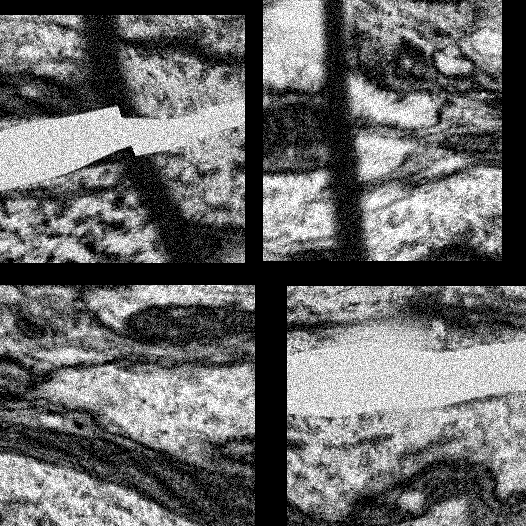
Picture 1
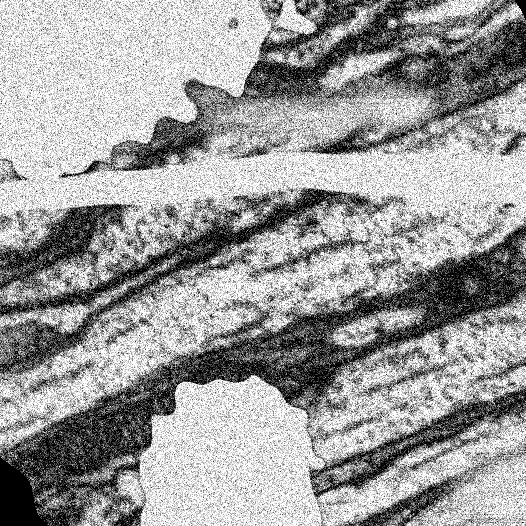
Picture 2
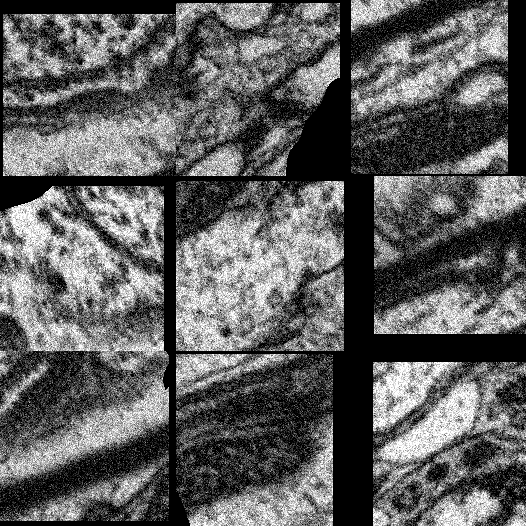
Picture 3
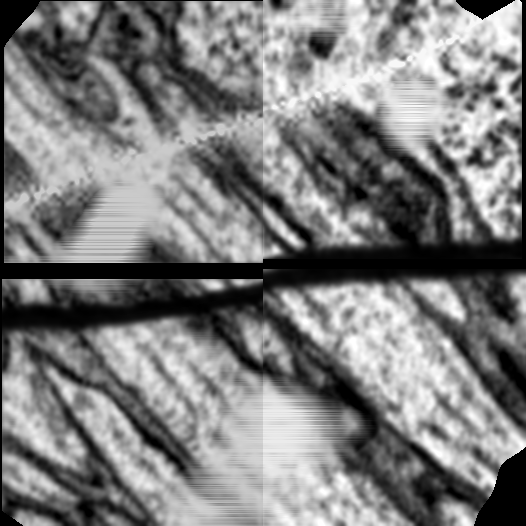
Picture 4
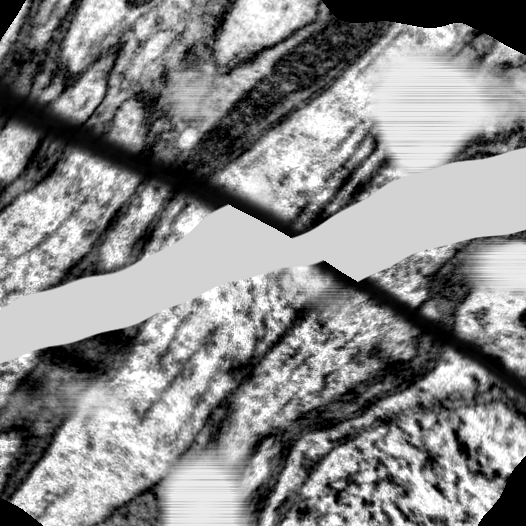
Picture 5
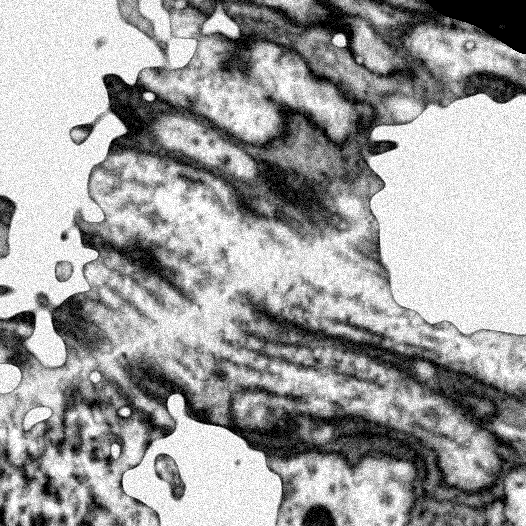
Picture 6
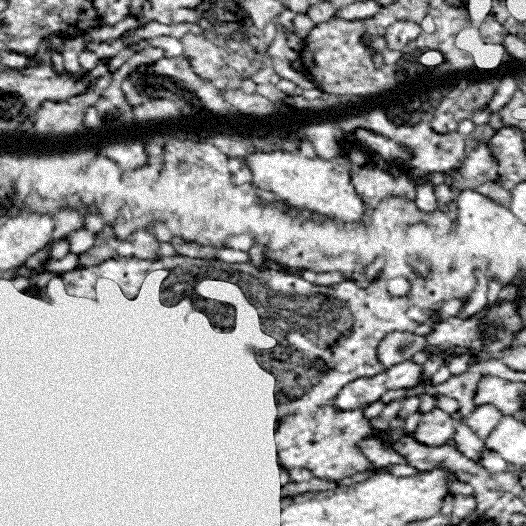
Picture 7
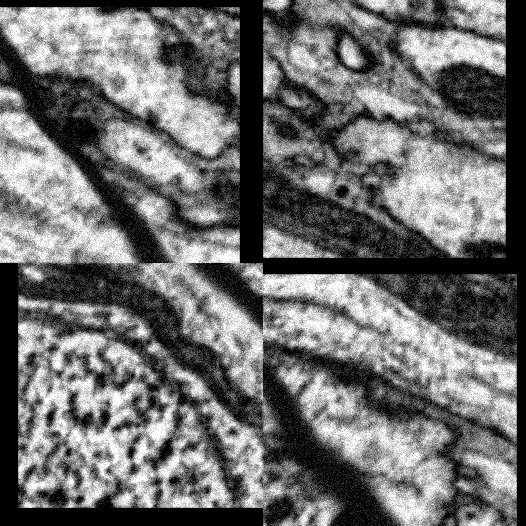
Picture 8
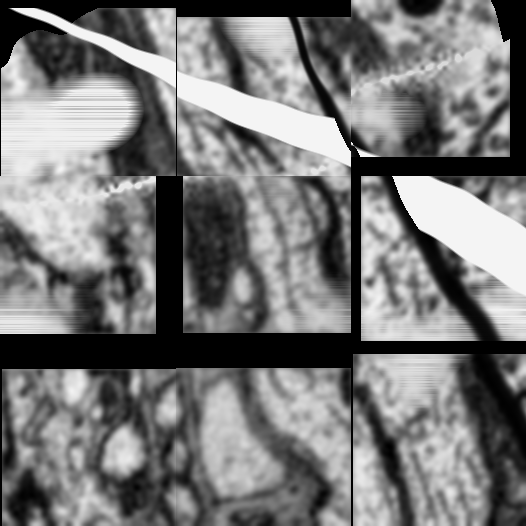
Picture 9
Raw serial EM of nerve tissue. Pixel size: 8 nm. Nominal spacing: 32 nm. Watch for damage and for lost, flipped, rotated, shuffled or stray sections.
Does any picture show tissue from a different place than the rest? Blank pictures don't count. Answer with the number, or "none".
7

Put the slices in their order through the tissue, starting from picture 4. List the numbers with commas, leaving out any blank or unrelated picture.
4, 2, 5, 6, 8, 1, 9, 3

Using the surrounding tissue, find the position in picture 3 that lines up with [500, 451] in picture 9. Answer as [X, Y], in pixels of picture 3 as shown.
[56, 414]

